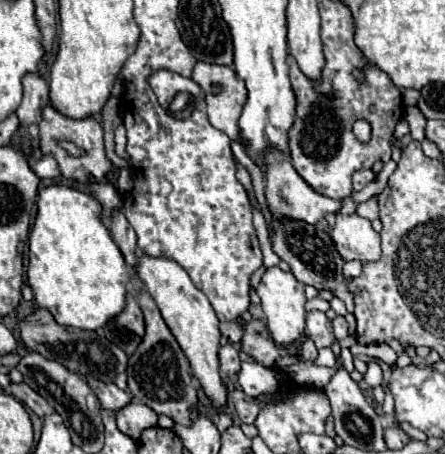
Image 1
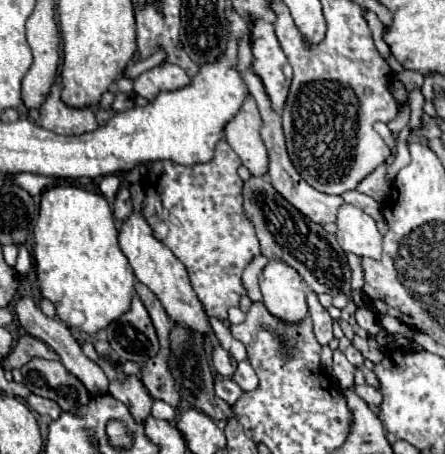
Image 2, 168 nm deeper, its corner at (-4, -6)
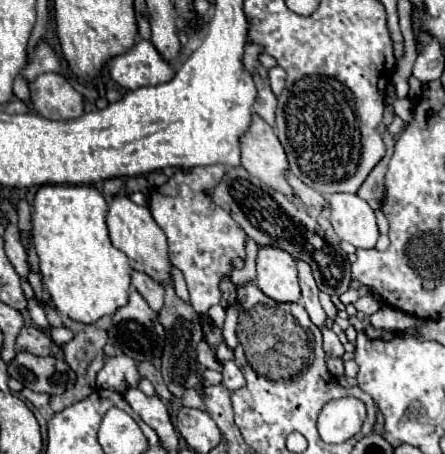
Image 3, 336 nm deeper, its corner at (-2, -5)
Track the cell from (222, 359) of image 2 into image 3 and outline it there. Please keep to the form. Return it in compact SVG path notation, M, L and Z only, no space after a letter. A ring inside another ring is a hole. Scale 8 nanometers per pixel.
M200 341L200 343L196 345L196 361L198 361L202 367L220 371L220 363L216 361L214 351L212 351L212 349L208 347L208 343L204 343L204 341Z

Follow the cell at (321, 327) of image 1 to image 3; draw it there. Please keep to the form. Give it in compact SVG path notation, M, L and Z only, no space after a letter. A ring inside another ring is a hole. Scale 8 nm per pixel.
M300 259L296 263L298 263L298 279L300 279L300 289L302 289L302 305L308 311L312 323L322 327L326 323L326 313L318 299L318 287L312 277L312 269L308 263L304 263Z

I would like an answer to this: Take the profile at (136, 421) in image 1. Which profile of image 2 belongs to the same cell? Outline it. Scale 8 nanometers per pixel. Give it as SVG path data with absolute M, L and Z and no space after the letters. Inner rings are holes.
M126 376L124 380L114 380L110 382L110 390L108 390L116 400L124 402L132 414L132 418L138 424L144 424L146 418L150 416L150 408L152 408L152 400L146 392L146 388L142 388L142 382L138 380L138 376Z

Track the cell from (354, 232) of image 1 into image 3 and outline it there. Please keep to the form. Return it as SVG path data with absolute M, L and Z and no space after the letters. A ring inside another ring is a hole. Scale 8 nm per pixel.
M334 193L328 197L332 215L330 223L342 241L352 243L356 249L372 249L378 241L378 227L374 209L350 193Z

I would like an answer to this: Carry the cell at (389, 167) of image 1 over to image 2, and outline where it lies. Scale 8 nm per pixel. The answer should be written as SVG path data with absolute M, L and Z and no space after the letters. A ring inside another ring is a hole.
M246 70L244 74L244 82L248 86L248 92L254 96L256 104L258 104L258 110L260 110L260 116L262 116L262 140L266 144L266 150L268 150L268 158L270 158L270 166L268 166L268 176L270 176L270 182L274 184L276 192L288 200L294 208L298 208L304 216L308 216L312 222L316 224L328 224L328 222L336 222L336 214L338 214L338 208L344 204L342 196L330 196L330 194L322 194L318 192L316 188L312 188L306 180L302 180L302 176L296 172L294 164L290 162L288 158L288 152L286 152L286 140L284 140L284 132L282 132L282 118L280 114L276 114L272 108L270 108L270 100L264 92L264 86L260 82L260 78L252 72L252 70Z

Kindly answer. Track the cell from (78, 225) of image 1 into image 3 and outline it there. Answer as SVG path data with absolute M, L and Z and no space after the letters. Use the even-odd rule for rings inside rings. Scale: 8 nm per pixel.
M42 185L34 195L32 207L34 247L40 257L42 281L54 307L88 325L128 303L132 267L108 237L108 205L102 193L84 185Z

